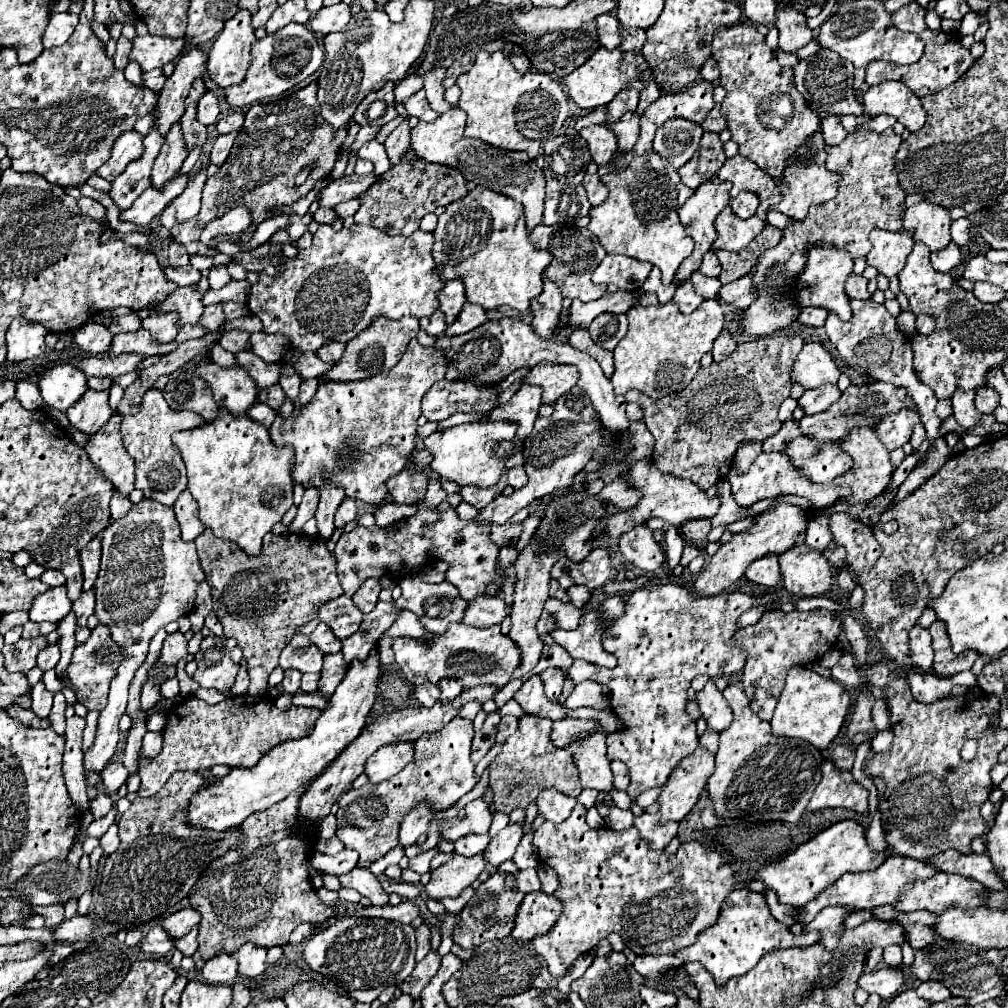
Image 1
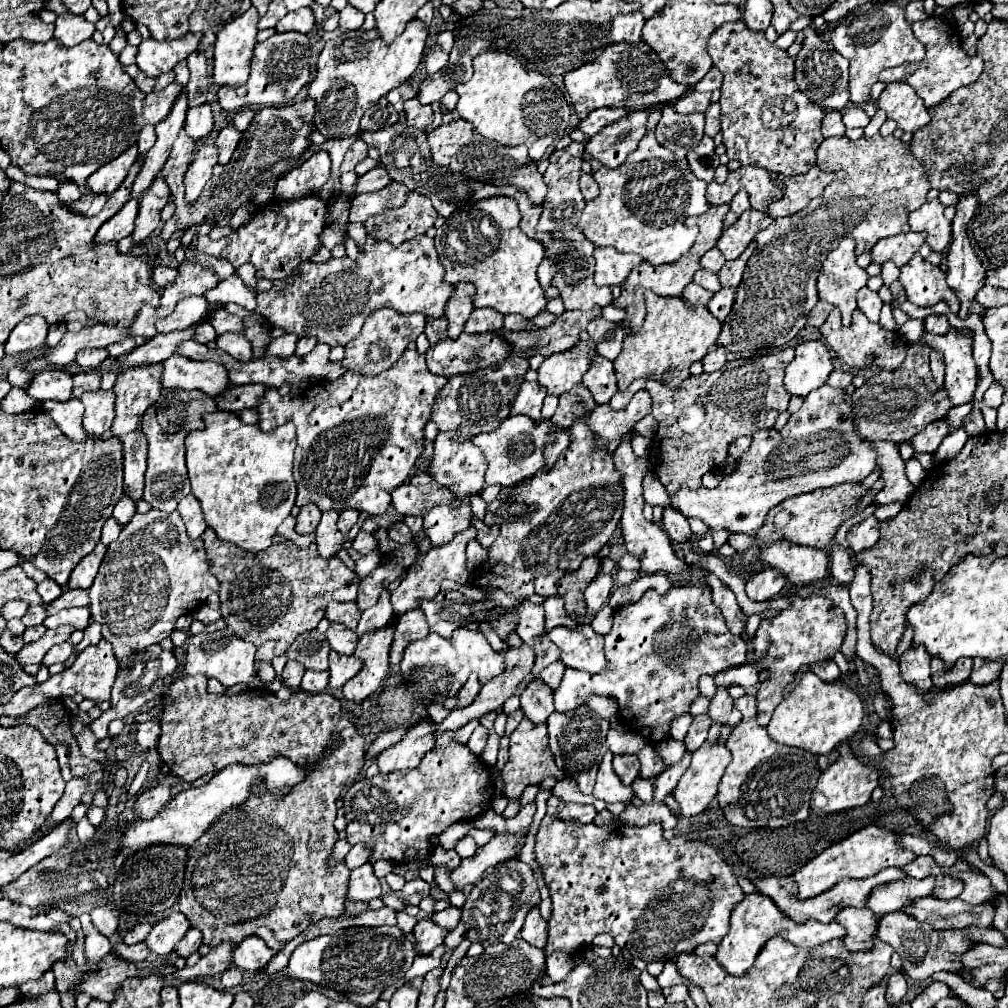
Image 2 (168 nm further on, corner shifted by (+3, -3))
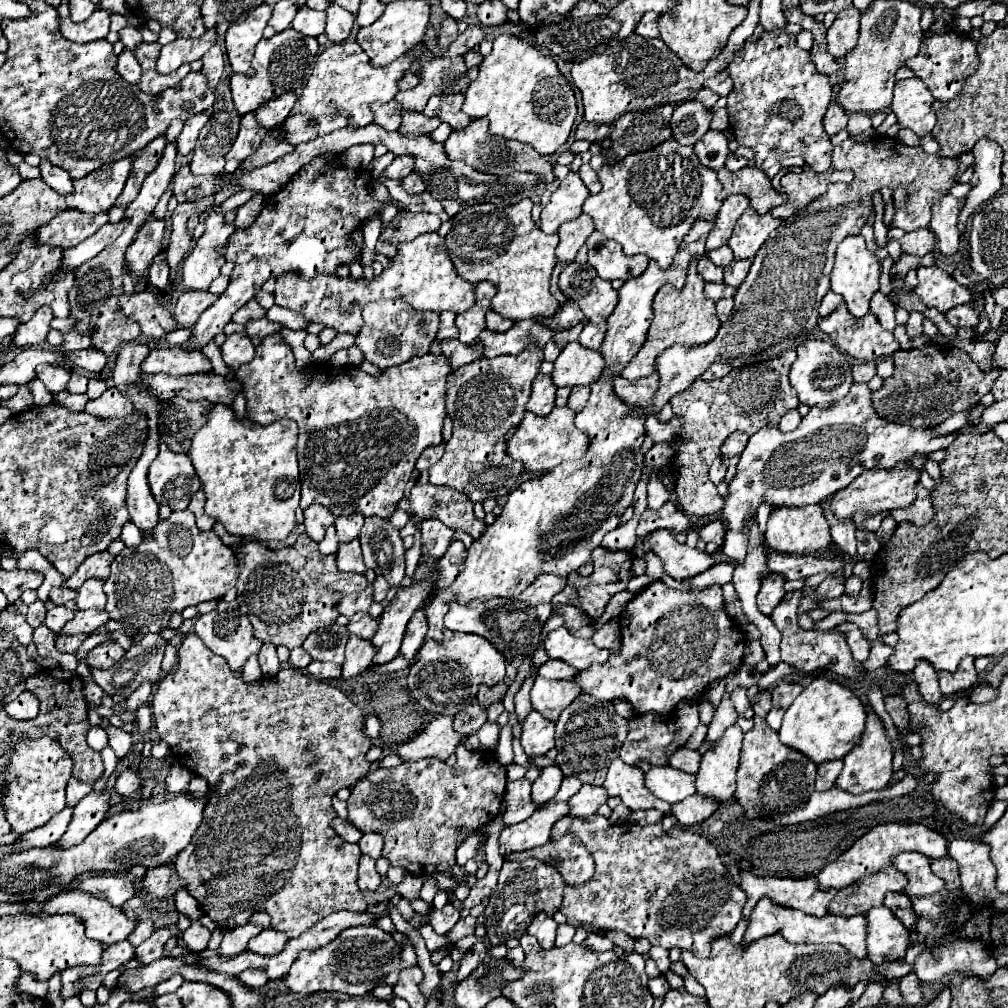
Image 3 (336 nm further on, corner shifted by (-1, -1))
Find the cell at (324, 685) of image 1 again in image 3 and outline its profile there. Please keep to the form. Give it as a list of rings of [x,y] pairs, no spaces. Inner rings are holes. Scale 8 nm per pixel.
[[[350,636],[346,644],[346,660],[342,664],[342,678],[354,678],[362,674],[372,664],[374,654],[376,654],[376,648],[372,648],[368,640]]]

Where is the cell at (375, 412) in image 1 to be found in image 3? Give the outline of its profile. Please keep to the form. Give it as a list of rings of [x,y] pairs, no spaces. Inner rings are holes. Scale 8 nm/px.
[[[272,334],[268,338],[264,338],[260,342],[260,346],[256,346],[256,356],[252,362],[244,364],[244,368],[238,368],[236,378],[242,380],[244,384],[244,396],[248,400],[248,418],[252,422],[258,422],[262,426],[268,426],[280,418],[292,418],[298,422],[300,428],[300,436],[298,436],[298,462],[300,462],[300,482],[302,482],[302,500],[300,500],[300,508],[308,508],[310,504],[322,504],[326,506],[334,516],[348,516],[352,512],[360,512],[364,516],[380,516],[380,518],[390,518],[394,512],[396,502],[404,496],[404,488],[414,472],[414,464],[418,460],[418,456],[422,454],[424,448],[440,444],[442,442],[442,422],[446,418],[446,378],[452,372],[448,360],[444,360],[444,356],[436,356],[436,354],[424,354],[424,356],[414,356],[408,362],[396,366],[396,368],[388,368],[384,370],[380,376],[372,376],[364,370],[360,370],[358,366],[342,366],[336,368],[332,364],[308,364],[304,370],[298,370],[294,364],[294,354],[292,348],[288,344],[282,342],[282,338],[278,334]]]

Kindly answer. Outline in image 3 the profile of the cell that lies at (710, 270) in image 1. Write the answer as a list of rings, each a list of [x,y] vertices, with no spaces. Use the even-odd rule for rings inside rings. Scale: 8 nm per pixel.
[[[720,246],[720,248],[716,248],[716,250],[712,250],[712,252],[708,252],[708,258],[716,264],[716,266],[728,266],[734,258],[732,258],[732,250],[728,248],[728,246]]]

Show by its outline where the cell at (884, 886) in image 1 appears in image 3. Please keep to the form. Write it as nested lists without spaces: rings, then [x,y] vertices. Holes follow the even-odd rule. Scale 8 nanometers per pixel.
[[[742,872],[742,890],[746,892],[748,900],[744,904],[744,916],[748,910],[756,906],[756,902],[766,894],[776,904],[802,910],[814,916],[826,916],[830,902],[836,898],[840,890],[819,890],[814,877],[805,878],[760,878],[748,872]]]

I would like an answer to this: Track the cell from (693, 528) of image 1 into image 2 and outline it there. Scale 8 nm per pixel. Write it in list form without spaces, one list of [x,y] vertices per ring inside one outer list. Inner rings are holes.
[[[664,508],[664,514],[662,514],[662,528],[670,534],[670,538],[672,538],[674,542],[686,542],[686,540],[692,538],[690,524],[688,524],[686,516],[680,514],[678,510]]]

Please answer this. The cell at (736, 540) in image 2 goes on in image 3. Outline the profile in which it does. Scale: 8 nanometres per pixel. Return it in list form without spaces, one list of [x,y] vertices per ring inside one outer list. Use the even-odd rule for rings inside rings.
[[[820,506],[808,508],[776,508],[772,512],[768,528],[764,532],[766,550],[794,556],[816,556],[830,546],[830,526],[824,518],[824,510]]]

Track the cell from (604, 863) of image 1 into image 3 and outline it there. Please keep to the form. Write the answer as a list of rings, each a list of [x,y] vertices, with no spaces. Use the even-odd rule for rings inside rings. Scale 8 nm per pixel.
[[[594,814],[590,818],[560,818],[554,828],[550,842],[558,842],[562,836],[574,834],[592,854],[596,870],[594,876],[576,886],[564,886],[564,898],[560,912],[566,918],[574,918],[586,924],[592,924],[602,930],[620,930],[632,936],[634,940],[646,938],[654,946],[662,946],[666,950],[680,948],[692,950],[694,956],[708,956],[710,942],[714,938],[730,934],[742,918],[742,908],[746,904],[746,894],[740,886],[736,886],[720,860],[716,846],[690,830],[674,828],[672,832],[664,832],[660,824],[640,826],[640,824],[610,824],[604,816]]]

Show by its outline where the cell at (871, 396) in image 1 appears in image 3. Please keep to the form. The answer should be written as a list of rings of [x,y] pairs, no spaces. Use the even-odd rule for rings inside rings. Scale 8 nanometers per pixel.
[[[936,344],[924,350],[898,350],[892,354],[892,360],[894,374],[884,380],[880,390],[872,392],[872,406],[880,418],[890,418],[896,424],[908,424],[912,428],[932,428],[952,414],[968,410],[990,392],[1000,372],[994,364],[984,372],[964,350],[954,348],[948,352]]]

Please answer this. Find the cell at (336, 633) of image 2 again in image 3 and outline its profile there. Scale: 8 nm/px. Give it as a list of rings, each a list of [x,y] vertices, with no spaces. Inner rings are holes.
[[[356,614],[346,624],[346,630],[348,630],[348,634],[360,636],[362,640],[372,640],[372,636],[376,632],[376,618],[372,618],[370,614]]]

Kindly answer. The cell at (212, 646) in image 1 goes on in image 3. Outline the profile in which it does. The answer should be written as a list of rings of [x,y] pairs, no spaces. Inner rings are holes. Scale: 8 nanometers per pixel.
[[[218,602],[218,606],[212,612],[198,616],[198,620],[194,624],[194,634],[198,638],[202,638],[206,648],[210,648],[214,654],[222,656],[228,662],[232,672],[240,672],[242,666],[248,662],[248,658],[252,654],[258,654],[258,650],[262,646],[262,642],[252,636],[252,624],[246,614],[240,614],[236,602]]]

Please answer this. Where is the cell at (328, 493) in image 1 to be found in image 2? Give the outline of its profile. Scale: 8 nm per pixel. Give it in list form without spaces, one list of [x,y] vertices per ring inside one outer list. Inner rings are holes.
[[[334,510],[324,512],[320,526],[316,528],[316,538],[318,538],[316,544],[318,544],[318,554],[322,558],[334,558],[344,548],[346,536],[336,528],[336,520],[338,514]]]

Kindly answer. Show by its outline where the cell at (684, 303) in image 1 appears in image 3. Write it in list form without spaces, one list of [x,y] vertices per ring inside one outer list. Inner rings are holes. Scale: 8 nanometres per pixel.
[[[706,284],[704,286],[704,296],[706,298],[712,298],[714,302],[718,302],[720,298],[726,298],[726,296],[734,296],[736,294],[736,288],[728,286],[728,284]]]

